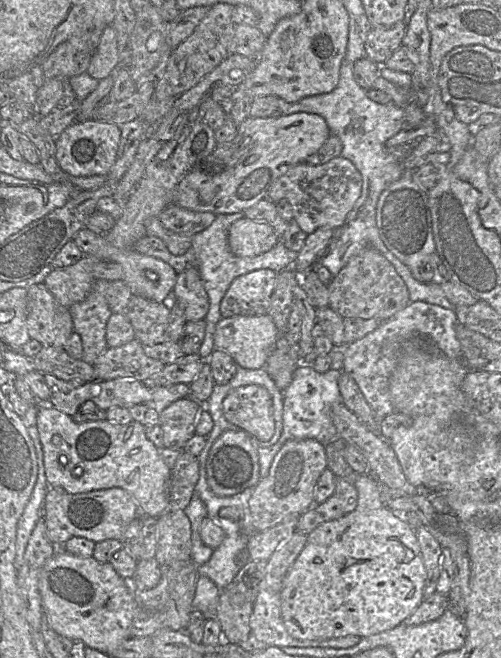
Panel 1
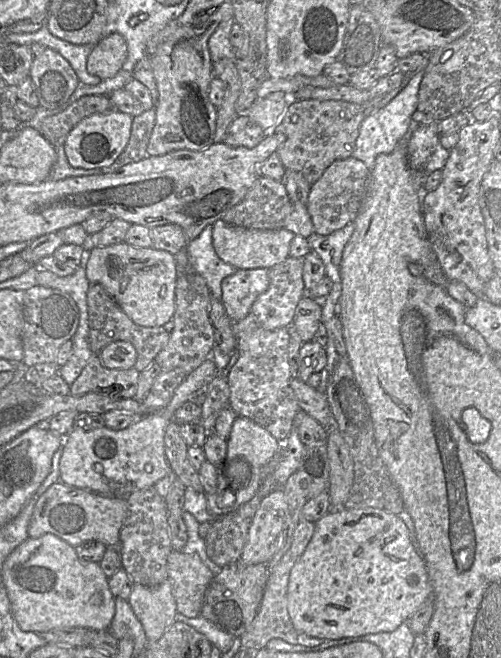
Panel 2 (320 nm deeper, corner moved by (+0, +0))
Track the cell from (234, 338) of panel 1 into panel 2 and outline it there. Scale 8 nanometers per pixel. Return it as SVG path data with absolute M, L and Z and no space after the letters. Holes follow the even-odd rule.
M210 356L186 376L164 408L137 418L125 429L112 430L104 426L86 432L83 428L74 427L61 455L60 481L72 487L118 497L127 497L133 492L154 486L172 472L166 458L164 436L175 411L191 401L198 390L206 390L217 374L217 366ZM96 463L102 465L101 472L95 471Z

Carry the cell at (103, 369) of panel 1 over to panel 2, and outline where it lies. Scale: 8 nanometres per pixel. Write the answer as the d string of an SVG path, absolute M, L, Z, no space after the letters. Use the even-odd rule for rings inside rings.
M94 354L79 377L70 386L70 395L81 397L87 393L102 393L113 397L134 398L140 372L130 369L109 369Z

